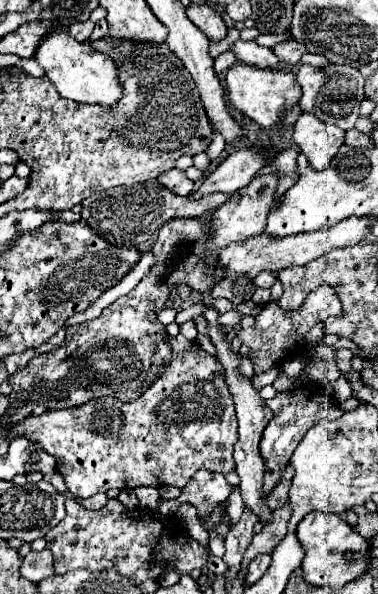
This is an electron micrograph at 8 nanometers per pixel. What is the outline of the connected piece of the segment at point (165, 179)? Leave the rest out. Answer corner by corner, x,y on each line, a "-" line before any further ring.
170,169
170,171
164,171
160,177
158,177
158,183
164,185
166,189
170,189
172,193
176,195
190,195
192,193
192,187
194,183
186,177
184,171
180,169

